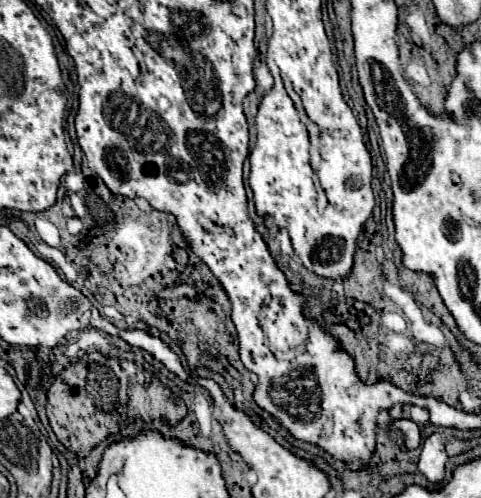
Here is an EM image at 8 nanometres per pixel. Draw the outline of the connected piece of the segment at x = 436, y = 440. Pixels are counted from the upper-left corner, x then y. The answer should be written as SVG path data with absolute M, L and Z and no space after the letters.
M432 433L424 439L418 469L428 477L428 481L442 481L444 479L444 465L448 461L444 441L440 433Z

